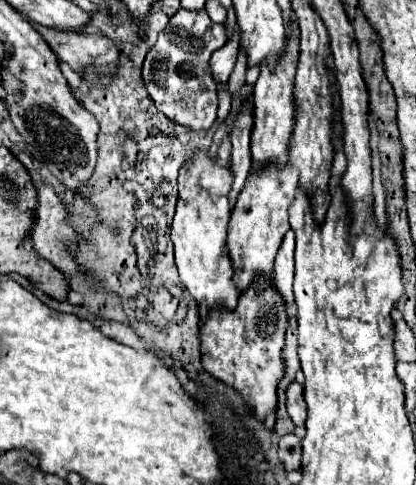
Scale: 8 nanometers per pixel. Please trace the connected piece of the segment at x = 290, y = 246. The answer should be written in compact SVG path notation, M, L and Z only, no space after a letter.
M288 231L278 255L276 255L276 267L274 267L274 289L276 293L284 299L284 303L294 303L294 295L292 295L292 277L294 277L294 233Z

